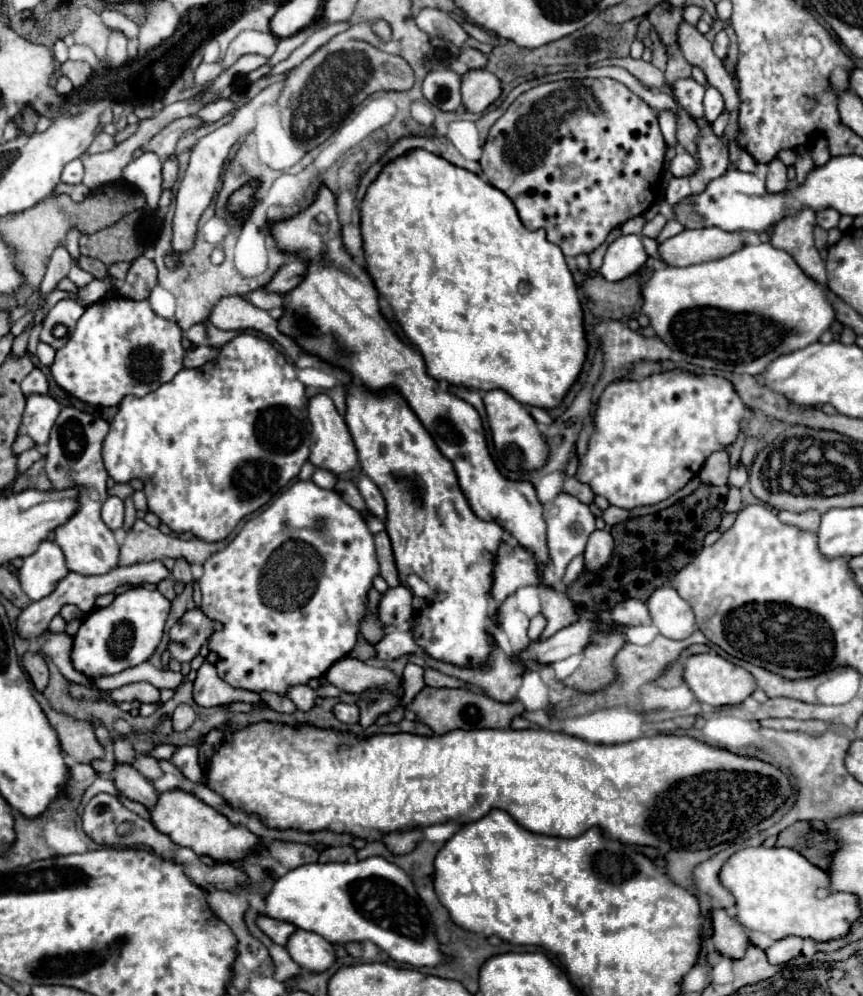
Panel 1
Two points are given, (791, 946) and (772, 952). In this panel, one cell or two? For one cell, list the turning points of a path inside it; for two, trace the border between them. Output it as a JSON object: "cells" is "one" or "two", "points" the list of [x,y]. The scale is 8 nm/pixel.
{"cells":"one","points":[[781,949]]}

